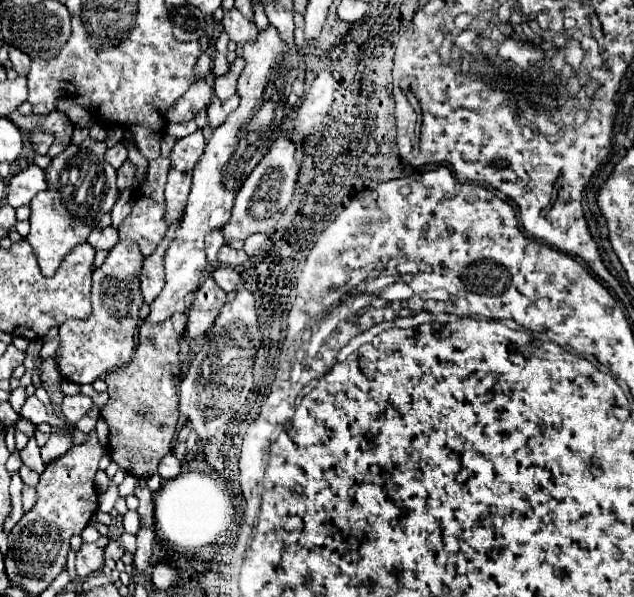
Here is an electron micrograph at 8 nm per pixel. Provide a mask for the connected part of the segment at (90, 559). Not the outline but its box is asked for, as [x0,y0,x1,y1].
[77,537,109,577]

